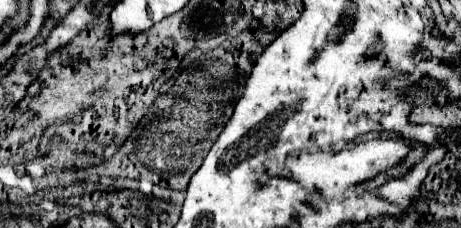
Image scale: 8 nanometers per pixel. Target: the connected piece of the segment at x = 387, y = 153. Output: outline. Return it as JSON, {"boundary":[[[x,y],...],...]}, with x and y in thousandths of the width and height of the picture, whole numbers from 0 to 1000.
{"boundary":[[[796,614],[796,623],[774,623],[770,649],[761,658],[740,658],[731,675],[705,675],[705,667],[675,667],[657,675],[636,728],[636,763],[649,781],[683,807],[705,868],[731,868],[744,860],[744,842],[779,798],[792,798],[822,754],[848,737],[852,719],[870,711],[887,649],[870,614]]]}

